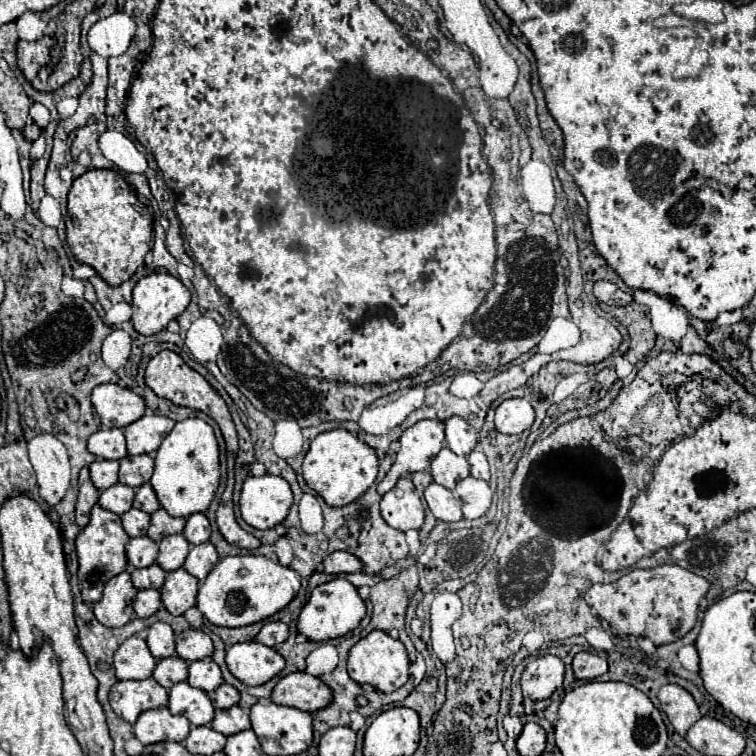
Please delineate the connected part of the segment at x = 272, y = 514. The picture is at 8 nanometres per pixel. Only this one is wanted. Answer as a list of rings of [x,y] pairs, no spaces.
[[[265,473],[261,477],[245,479],[239,511],[247,525],[255,529],[271,529],[287,517],[291,505],[293,493],[283,477]]]

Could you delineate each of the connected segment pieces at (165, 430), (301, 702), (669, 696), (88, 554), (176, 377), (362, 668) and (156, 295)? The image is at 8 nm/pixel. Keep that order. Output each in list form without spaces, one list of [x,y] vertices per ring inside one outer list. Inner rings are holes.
[[[143,415],[141,419],[137,419],[135,423],[127,425],[123,429],[125,439],[127,439],[127,451],[129,455],[151,455],[157,451],[157,447],[161,445],[161,441],[165,439],[165,435],[169,435],[169,431],[175,427],[175,421],[169,417],[161,417],[161,415]]]
[[[291,673],[275,685],[271,701],[277,705],[295,707],[299,711],[315,713],[329,705],[331,689],[319,677],[307,673]]]
[[[663,685],[659,689],[659,703],[679,735],[687,735],[689,727],[701,719],[695,699],[679,685]]]
[[[95,505],[91,509],[89,525],[77,535],[77,557],[79,557],[79,581],[81,581],[81,597],[85,603],[95,603],[101,599],[105,583],[117,573],[127,569],[125,543],[129,541],[127,533],[121,527],[119,515],[101,509]]]
[[[161,351],[157,353],[147,369],[145,369],[145,383],[147,387],[153,389],[153,393],[157,397],[163,397],[163,399],[169,399],[171,403],[177,403],[181,407],[189,407],[189,409],[199,409],[203,413],[207,413],[221,429],[223,433],[223,439],[225,439],[225,445],[237,445],[237,433],[235,433],[235,425],[231,421],[231,415],[229,415],[229,409],[225,405],[225,401],[215,393],[215,389],[197,373],[193,371],[177,353],[173,351]]]
[[[371,631],[351,647],[349,659],[347,659],[347,671],[349,671],[349,677],[359,685],[369,683],[377,691],[393,693],[395,689],[403,687],[409,679],[409,657],[407,657],[405,645],[399,639],[389,637],[385,631]]]
[[[151,273],[147,277],[143,277],[135,289],[133,289],[133,325],[135,331],[139,331],[141,335],[155,335],[159,331],[163,331],[167,327],[169,321],[177,319],[189,305],[191,301],[191,291],[173,275],[169,273]]]

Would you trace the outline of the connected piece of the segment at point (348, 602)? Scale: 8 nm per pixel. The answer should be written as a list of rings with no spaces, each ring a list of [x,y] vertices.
[[[333,579],[313,589],[309,601],[303,605],[299,613],[297,631],[305,635],[309,641],[329,641],[353,631],[363,619],[363,615],[365,615],[365,603],[357,595],[357,589],[345,579]]]

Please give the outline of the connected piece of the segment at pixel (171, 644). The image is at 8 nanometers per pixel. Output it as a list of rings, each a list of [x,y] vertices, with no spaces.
[[[153,623],[149,627],[149,635],[147,635],[147,645],[149,651],[155,659],[163,659],[163,657],[171,657],[175,655],[175,635],[173,629],[167,623]]]

